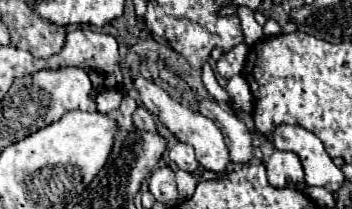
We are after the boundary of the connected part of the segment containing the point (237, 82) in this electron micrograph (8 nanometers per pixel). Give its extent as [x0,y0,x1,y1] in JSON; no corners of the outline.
[224,75,254,113]

